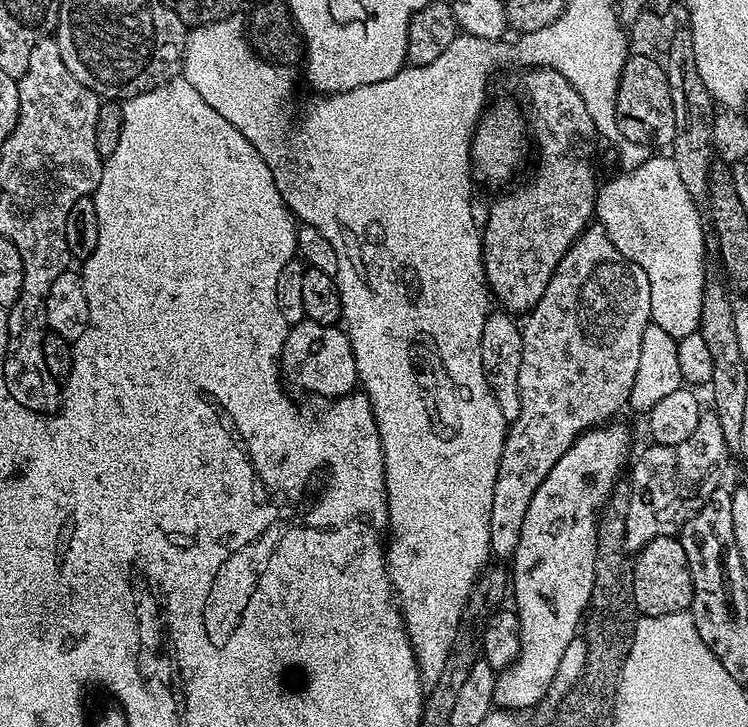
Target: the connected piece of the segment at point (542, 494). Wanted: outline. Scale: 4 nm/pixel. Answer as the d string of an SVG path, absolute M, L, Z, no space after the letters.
M608 422L603 426L589 428L554 462L554 470L538 486L534 498L530 498L530 510L526 510L526 522L522 522L522 534L518 538L516 553L510 557L510 592L516 595L515 614L520 621L520 651L511 665L495 677L492 703L497 709L535 709L547 692L551 679L557 673L558 662L572 639L578 636L582 617L592 602L594 578L596 577L596 533L598 531L598 508L596 500L588 493L588 480L600 484L604 498L617 491L616 479L624 468L624 455L632 444L632 436L624 424Z

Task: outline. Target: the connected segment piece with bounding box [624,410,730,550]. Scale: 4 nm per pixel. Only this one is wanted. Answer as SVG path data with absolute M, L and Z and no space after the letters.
M712 410L701 411L698 418L698 426L694 429L694 434L690 434L690 438L686 438L686 442L678 442L677 444L657 444L655 442L649 443L649 448L641 454L636 460L636 465L632 468L632 492L627 493L628 497L628 510L624 518L624 547L628 550L639 550L646 546L646 542L650 542L654 538L659 536L676 536L678 532L677 521L672 521L680 511L683 510L687 504L695 505L697 502L703 502L707 500L710 494L714 494L716 488L721 487L722 481L720 480L724 476L724 467L728 464L728 457L730 457L730 451L726 444L725 435L722 432L721 423L716 417L716 413Z

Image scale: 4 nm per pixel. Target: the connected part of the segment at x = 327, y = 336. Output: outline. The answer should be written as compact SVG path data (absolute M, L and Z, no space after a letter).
M305 318L302 323L289 327L288 337L280 355L280 370L289 385L301 388L312 396L346 396L358 384L358 373L352 343L343 327L319 324Z

